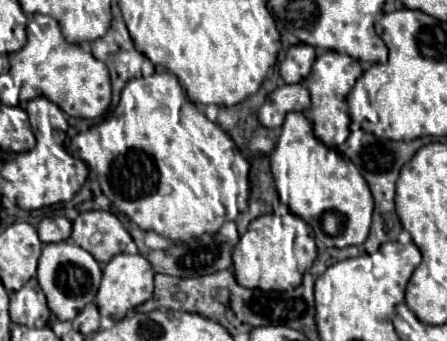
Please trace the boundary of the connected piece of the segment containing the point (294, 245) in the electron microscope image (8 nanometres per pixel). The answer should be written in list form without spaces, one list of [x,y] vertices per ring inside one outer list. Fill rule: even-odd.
[[[292,213],[286,214],[285,217],[261,215],[251,221],[247,233],[235,245],[233,271],[235,279],[239,271],[237,283],[247,289],[291,291],[297,285],[301,285],[304,273],[313,265],[316,257],[317,247],[313,231],[303,219]]]

